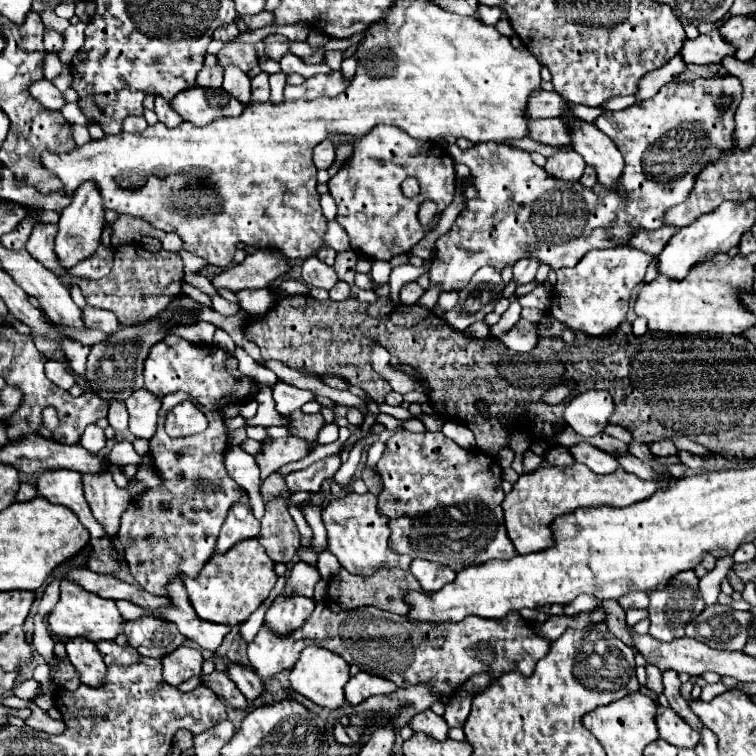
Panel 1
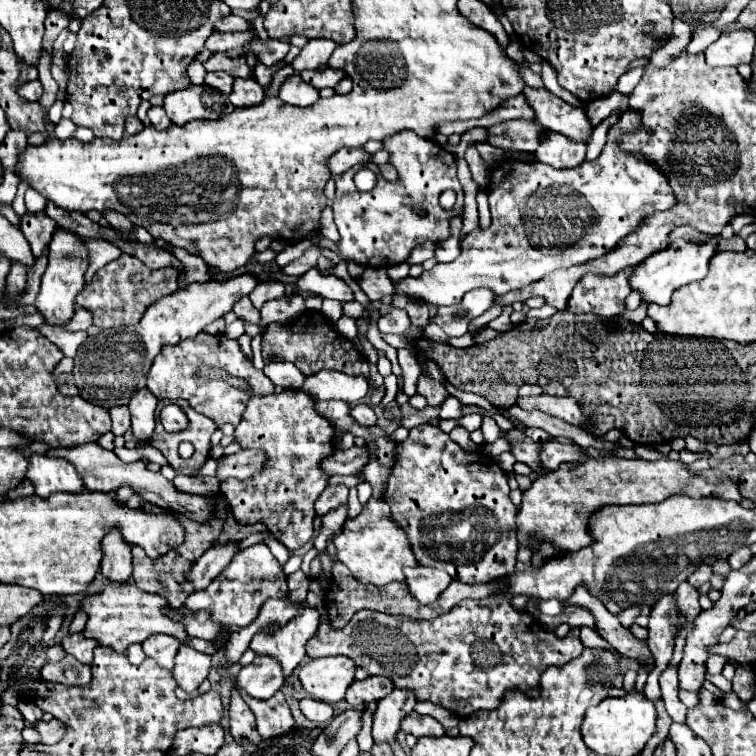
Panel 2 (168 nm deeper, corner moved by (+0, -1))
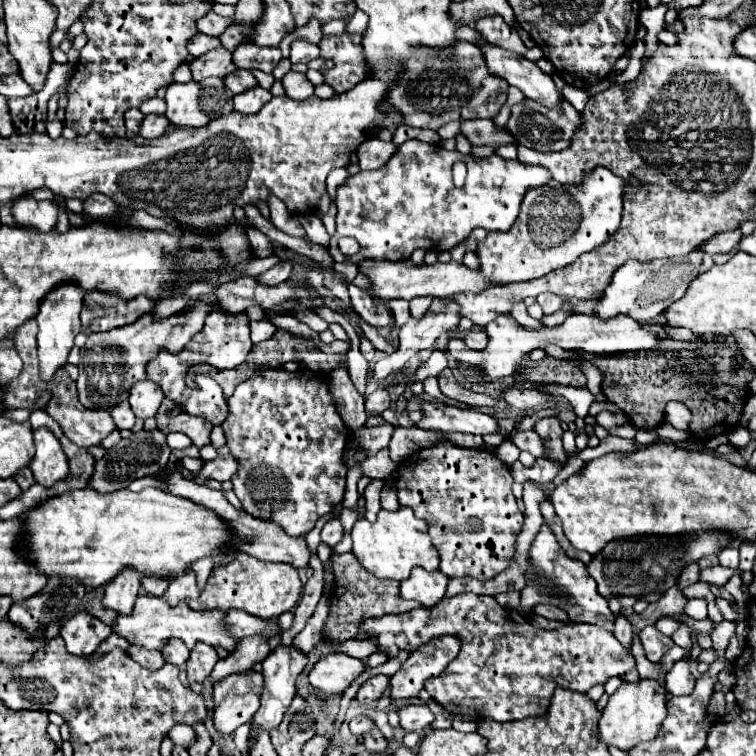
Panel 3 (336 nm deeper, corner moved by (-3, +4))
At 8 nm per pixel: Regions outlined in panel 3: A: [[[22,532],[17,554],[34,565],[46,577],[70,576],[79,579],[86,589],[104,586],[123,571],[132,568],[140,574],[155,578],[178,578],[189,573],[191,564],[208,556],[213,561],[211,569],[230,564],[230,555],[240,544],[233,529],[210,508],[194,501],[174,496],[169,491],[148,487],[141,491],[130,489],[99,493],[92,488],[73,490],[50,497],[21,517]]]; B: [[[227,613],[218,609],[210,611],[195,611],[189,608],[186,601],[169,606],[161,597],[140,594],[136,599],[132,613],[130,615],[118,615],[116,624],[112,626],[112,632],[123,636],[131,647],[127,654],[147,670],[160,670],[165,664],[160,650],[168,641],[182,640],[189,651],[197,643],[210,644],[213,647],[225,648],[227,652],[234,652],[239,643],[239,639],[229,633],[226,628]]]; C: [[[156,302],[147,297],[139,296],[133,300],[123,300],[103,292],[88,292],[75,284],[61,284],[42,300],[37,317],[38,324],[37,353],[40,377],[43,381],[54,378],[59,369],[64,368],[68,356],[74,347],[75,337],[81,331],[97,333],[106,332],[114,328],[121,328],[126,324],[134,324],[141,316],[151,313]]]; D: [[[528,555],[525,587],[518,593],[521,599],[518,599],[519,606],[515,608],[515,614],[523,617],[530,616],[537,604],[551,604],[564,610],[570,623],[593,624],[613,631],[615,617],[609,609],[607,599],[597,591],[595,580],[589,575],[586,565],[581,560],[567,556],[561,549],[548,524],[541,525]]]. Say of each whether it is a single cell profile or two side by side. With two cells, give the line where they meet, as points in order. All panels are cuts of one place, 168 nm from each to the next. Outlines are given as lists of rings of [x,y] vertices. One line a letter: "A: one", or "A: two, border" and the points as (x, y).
A: one
B: two, border (131, 646), (144, 646), (159, 650)
C: two, border (84, 293), (83, 305), (79, 313), (79, 320), (83, 329)
D: one

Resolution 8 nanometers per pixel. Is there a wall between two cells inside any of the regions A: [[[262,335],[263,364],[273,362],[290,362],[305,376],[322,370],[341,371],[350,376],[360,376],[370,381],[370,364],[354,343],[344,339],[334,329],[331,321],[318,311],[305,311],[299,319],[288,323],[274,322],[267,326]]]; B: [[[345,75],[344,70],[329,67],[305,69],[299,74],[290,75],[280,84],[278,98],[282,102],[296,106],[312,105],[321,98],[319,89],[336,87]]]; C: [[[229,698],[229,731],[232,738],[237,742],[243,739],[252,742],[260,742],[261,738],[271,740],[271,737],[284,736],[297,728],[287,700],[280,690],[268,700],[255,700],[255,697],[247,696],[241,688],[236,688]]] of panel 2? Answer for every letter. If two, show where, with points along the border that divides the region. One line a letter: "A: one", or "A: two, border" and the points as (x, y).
A: one
B: two, border (299, 74), (303, 80), (318, 89)
C: two, border (235, 690), (240, 693), (251, 711), (257, 733), (261, 737)

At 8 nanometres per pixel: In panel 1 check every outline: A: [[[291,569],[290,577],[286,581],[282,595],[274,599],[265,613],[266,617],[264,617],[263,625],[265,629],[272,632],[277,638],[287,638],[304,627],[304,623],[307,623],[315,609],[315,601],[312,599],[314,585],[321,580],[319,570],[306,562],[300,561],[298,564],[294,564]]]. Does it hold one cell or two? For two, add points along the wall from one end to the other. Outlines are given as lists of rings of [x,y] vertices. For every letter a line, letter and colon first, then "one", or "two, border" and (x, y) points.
A: two, border (280, 596), (296, 594), (311, 598)

